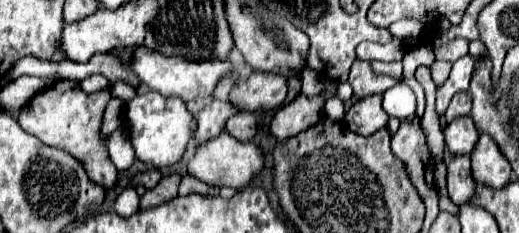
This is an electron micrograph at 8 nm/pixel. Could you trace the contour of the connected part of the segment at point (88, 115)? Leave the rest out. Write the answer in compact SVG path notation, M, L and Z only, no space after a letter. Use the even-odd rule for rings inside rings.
M60 80L52 88L36 94L26 108L22 108L18 122L20 126L40 138L44 144L60 148L80 160L88 172L88 176L100 184L102 188L110 190L116 188L118 184L118 172L116 166L110 162L108 152L106 152L106 140L100 138L100 124L102 124L102 114L104 108L110 100L108 90L96 92L96 94L84 94L78 82L74 80ZM100 104L100 106L98 106Z

